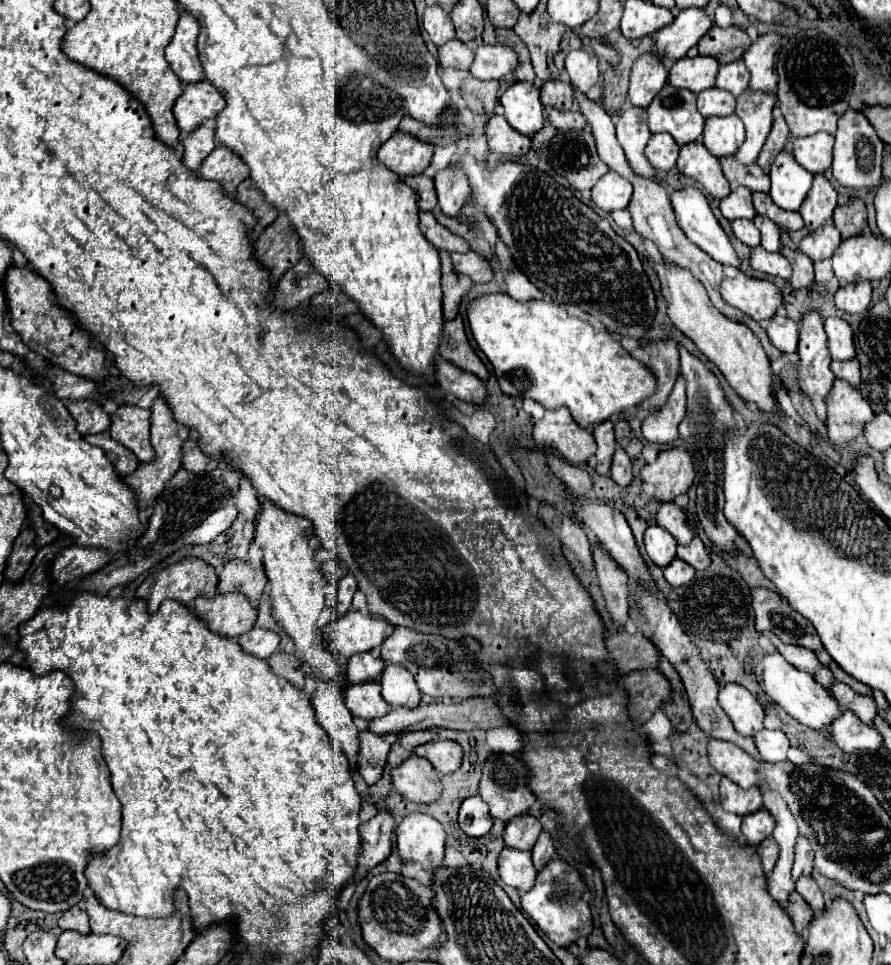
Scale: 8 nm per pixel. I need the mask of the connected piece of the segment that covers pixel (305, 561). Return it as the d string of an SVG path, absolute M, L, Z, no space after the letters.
M266 500L262 502L262 512L258 514L254 526L254 542L262 550L264 574L268 578L268 600L272 606L274 620L292 638L296 652L300 652L302 660L308 664L308 674L314 680L334 680L344 690L344 664L332 658L322 640L322 628L334 618L336 594L334 584L330 588L330 582L324 580L324 574L320 572L320 562L314 560L316 548L314 538L310 534L310 522L300 516L292 516L284 510L276 510L276 506Z

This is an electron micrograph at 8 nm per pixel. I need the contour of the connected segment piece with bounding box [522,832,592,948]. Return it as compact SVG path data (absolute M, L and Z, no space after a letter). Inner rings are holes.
M542 832L534 850L532 850L532 858L534 858L534 866L540 870L536 884L532 890L528 890L522 896L522 908L528 914L528 918L532 918L538 928L558 946L568 948L572 944L578 942L578 938L586 938L592 932L592 912L590 912L590 892L584 886L580 874L576 868L572 868L568 862L556 858L550 860L554 856L554 844L548 832Z

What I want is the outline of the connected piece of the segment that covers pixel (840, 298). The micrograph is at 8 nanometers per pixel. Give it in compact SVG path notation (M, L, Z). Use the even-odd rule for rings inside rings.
M862 280L862 282L852 282L846 286L840 286L836 292L836 308L848 312L848 314L856 314L856 312L864 312L870 304L872 298L872 286L870 282Z

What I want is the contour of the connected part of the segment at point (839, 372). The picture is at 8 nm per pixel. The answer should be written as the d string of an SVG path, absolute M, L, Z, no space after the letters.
M850 358L850 360L844 360L844 362L832 360L830 370L834 372L836 378L848 380L854 388L858 388L858 384L860 384L860 364L858 364L856 358Z

